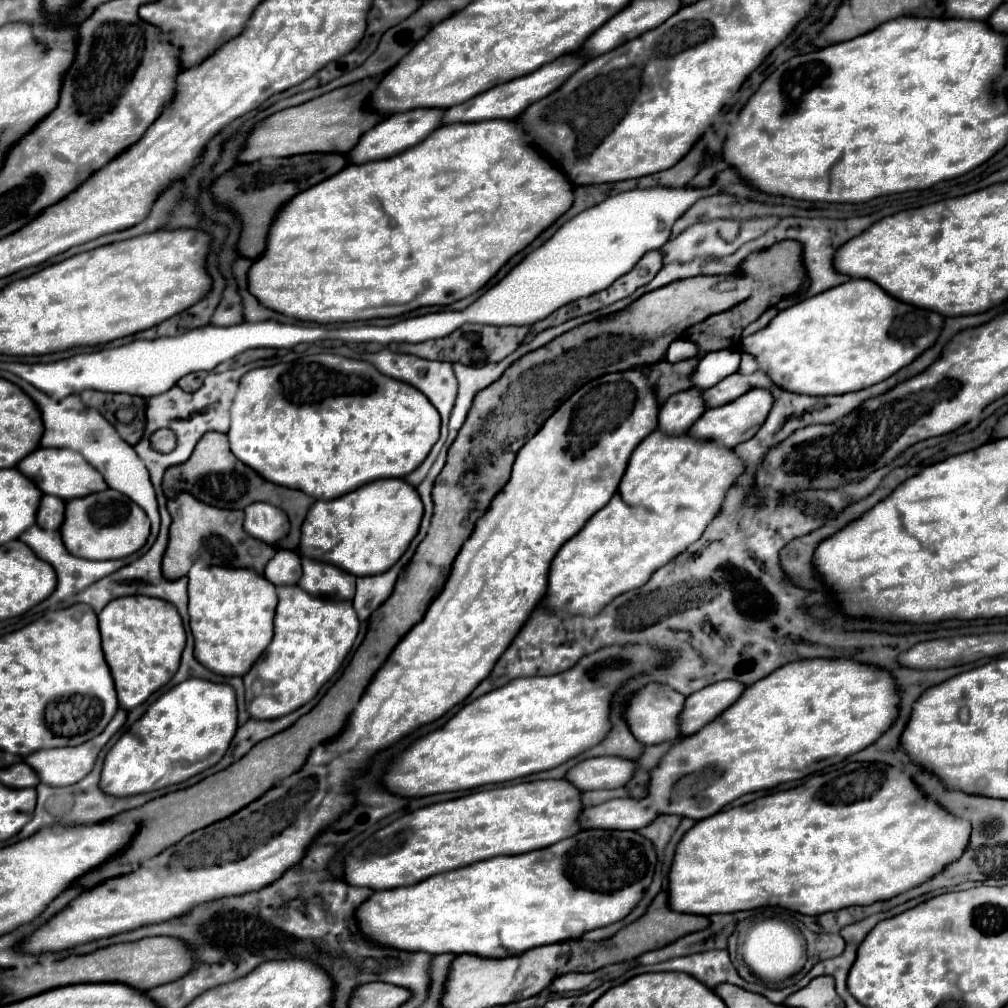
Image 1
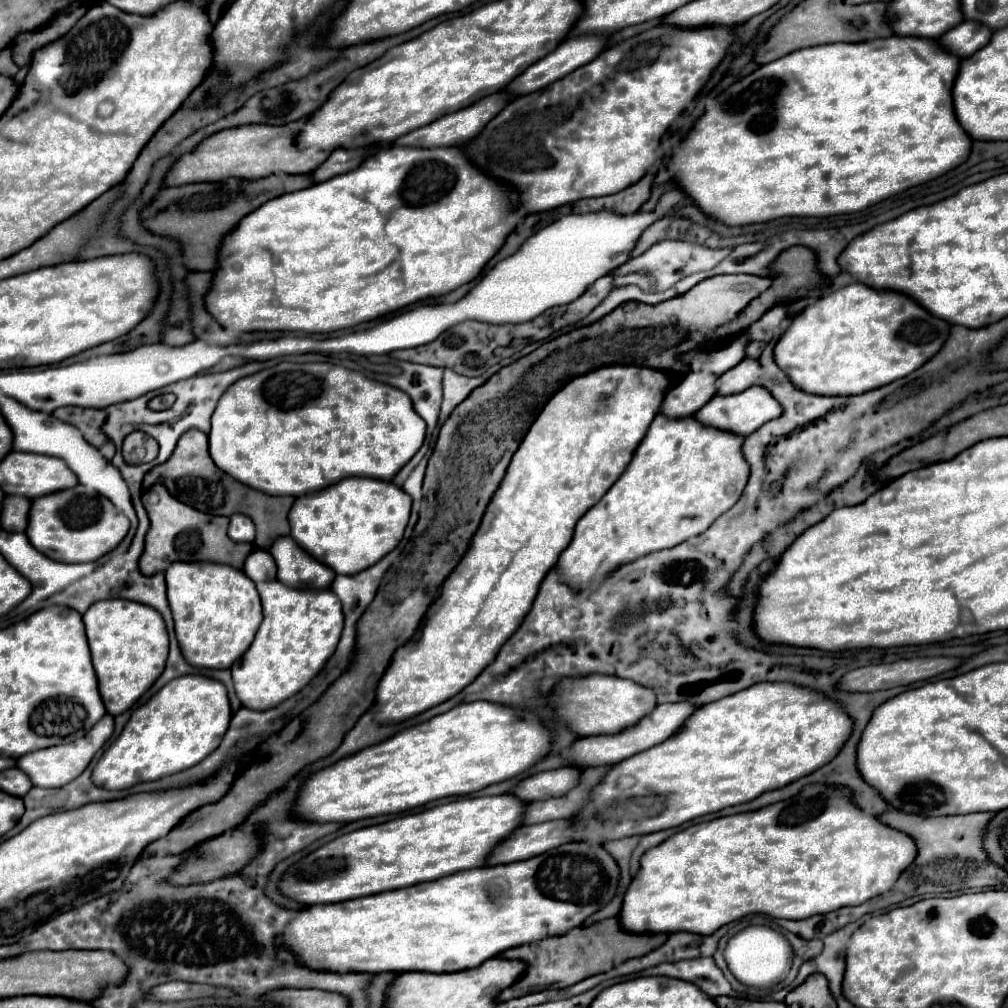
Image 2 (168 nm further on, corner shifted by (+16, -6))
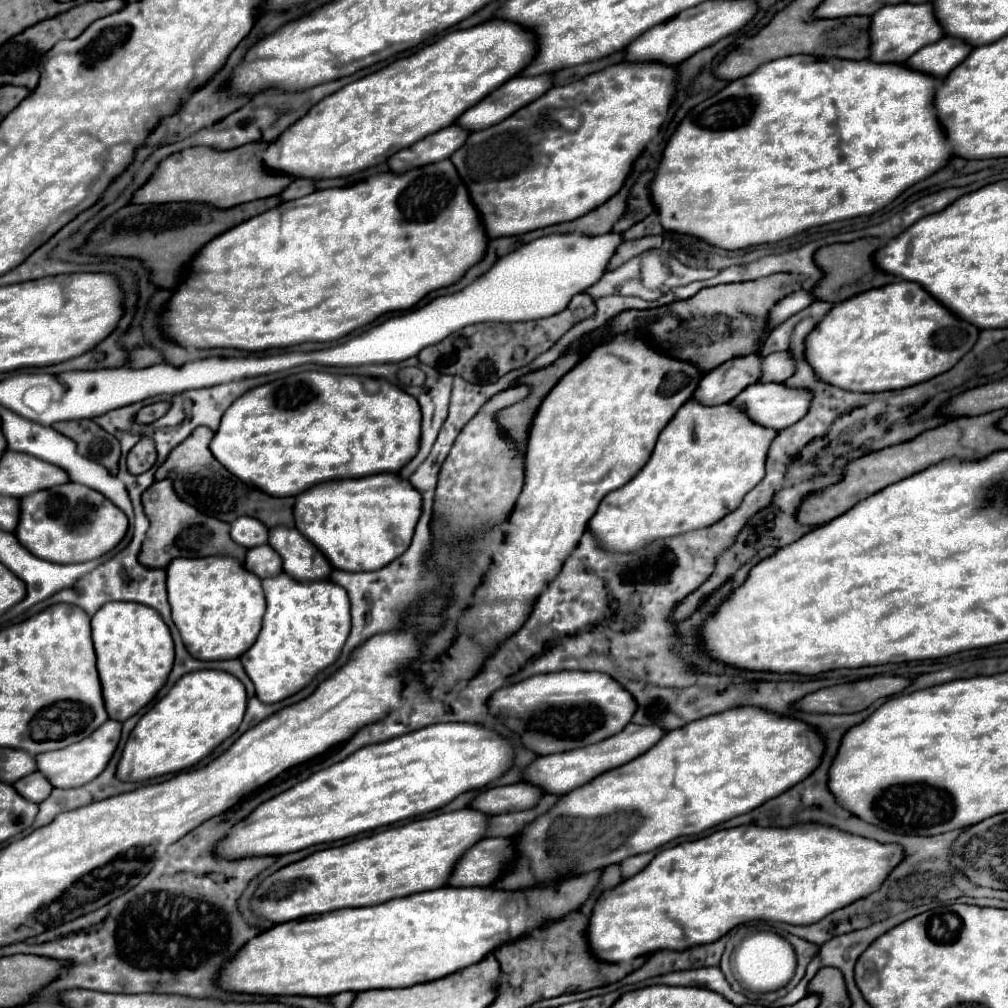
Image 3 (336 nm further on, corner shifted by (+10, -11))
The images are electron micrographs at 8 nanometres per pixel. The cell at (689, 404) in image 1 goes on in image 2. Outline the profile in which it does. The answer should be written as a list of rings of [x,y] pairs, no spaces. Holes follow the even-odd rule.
[[[708,370],[686,374],[666,394],[660,414],[676,416],[676,418],[696,414],[706,402],[710,402],[714,398],[716,382],[718,382],[718,374],[708,372]]]

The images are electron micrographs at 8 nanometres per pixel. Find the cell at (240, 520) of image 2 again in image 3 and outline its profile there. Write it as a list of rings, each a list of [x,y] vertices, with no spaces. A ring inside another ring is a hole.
[[[238,517],[230,523],[232,539],[242,547],[258,547],[268,541],[268,527],[254,517]]]

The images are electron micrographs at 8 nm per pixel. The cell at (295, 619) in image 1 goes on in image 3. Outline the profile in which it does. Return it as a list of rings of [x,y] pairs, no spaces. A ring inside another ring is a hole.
[[[286,573],[262,581],[266,595],[266,615],[262,631],[256,643],[240,657],[246,675],[256,687],[256,697],[262,703],[278,703],[298,693],[326,667],[330,667],[338,657],[350,633],[350,601],[346,591],[332,581],[296,581]]]

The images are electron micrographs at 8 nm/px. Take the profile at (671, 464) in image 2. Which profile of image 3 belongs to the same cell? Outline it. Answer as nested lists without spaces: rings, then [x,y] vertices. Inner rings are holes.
[[[686,401],[670,419],[670,423],[660,431],[658,443],[648,463],[620,491],[608,493],[602,499],[596,515],[588,521],[590,533],[598,539],[598,547],[604,551],[634,553],[646,547],[646,543],[652,543],[652,539],[686,535],[686,531],[698,531],[718,523],[718,519],[738,509],[744,495],[752,491],[758,481],[762,481],[766,451],[774,437],[776,433],[772,429],[758,427],[746,415],[742,415],[742,411],[728,403],[704,407],[696,401]]]

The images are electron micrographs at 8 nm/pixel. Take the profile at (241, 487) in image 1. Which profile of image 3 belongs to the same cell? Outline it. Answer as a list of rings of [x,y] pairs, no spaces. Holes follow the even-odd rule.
[[[198,427],[194,429],[194,433],[182,441],[164,461],[162,467],[158,467],[156,471],[156,479],[162,481],[166,477],[172,479],[174,489],[178,493],[180,499],[184,499],[186,503],[194,505],[198,511],[216,517],[220,521],[232,523],[236,517],[240,515],[250,515],[260,519],[268,529],[278,527],[278,525],[286,525],[286,527],[294,527],[294,497],[270,497],[254,487],[244,485],[242,481],[238,481],[226,467],[222,467],[214,455],[210,453],[208,445],[212,441],[214,431],[210,431],[208,427]]]

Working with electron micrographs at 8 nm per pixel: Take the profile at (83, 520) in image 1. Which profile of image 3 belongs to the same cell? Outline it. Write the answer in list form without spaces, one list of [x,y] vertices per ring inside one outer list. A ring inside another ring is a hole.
[[[66,483],[50,491],[38,491],[38,495],[26,495],[20,503],[22,515],[16,537],[30,553],[52,563],[84,563],[98,559],[112,551],[128,531],[128,517],[124,511],[98,491],[78,483]]]

